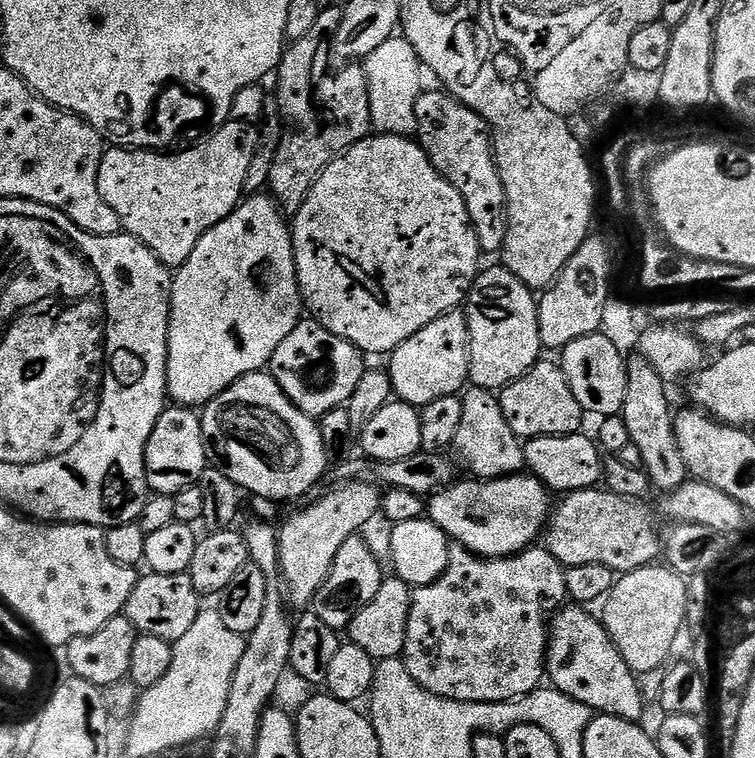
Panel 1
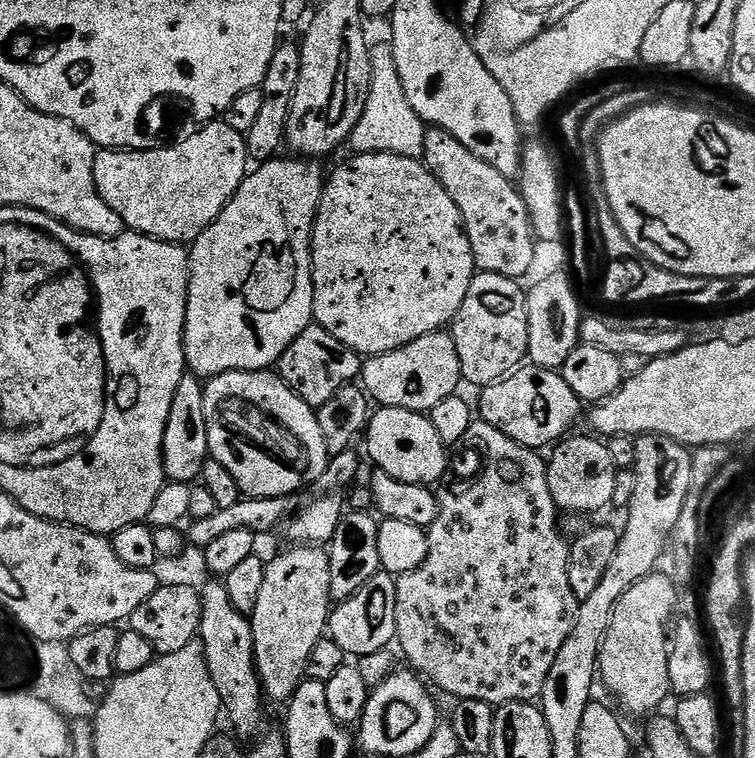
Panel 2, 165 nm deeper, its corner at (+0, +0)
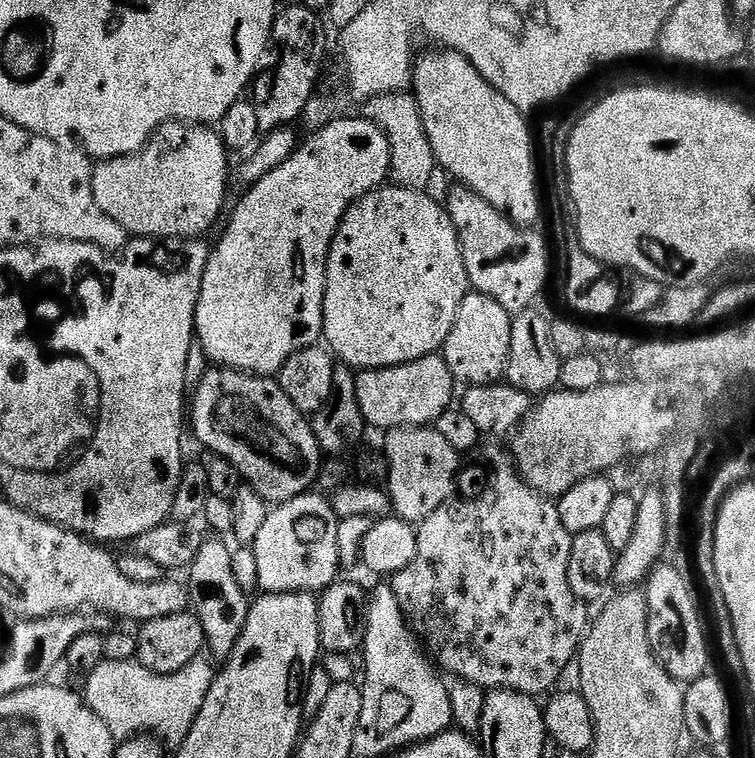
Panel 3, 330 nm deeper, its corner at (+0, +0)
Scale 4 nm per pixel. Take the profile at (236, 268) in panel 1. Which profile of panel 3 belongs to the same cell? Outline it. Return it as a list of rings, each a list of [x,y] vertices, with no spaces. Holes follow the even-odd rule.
[[[336,118],[307,138],[282,166],[245,191],[220,241],[209,251],[196,303],[195,339],[213,365],[272,378],[291,356],[323,337],[328,248],[350,205],[389,179],[390,144],[383,129],[370,120]]]

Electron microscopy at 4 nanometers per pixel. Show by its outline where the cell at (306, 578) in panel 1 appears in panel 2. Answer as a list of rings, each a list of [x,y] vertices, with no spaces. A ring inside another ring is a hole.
[[[292,546],[289,552],[267,561],[262,590],[258,594],[258,606],[254,606],[252,615],[252,633],[254,634],[254,654],[256,669],[260,675],[260,684],[264,687],[264,695],[269,701],[292,699],[296,687],[305,679],[310,653],[320,640],[325,639],[330,609],[333,600],[330,598],[330,562],[327,551],[320,546]]]

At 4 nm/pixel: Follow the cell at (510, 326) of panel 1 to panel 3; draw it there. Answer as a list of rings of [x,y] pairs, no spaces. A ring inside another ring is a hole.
[[[472,290],[466,298],[462,298],[462,306],[454,318],[454,326],[446,338],[442,355],[450,370],[453,381],[464,383],[464,386],[478,384],[494,384],[505,379],[508,370],[508,355],[510,354],[510,330],[512,329],[513,313],[507,312],[494,298]]]

